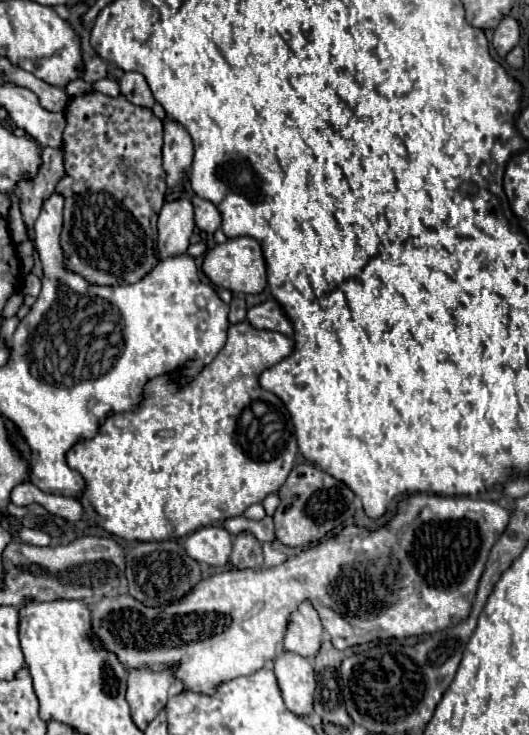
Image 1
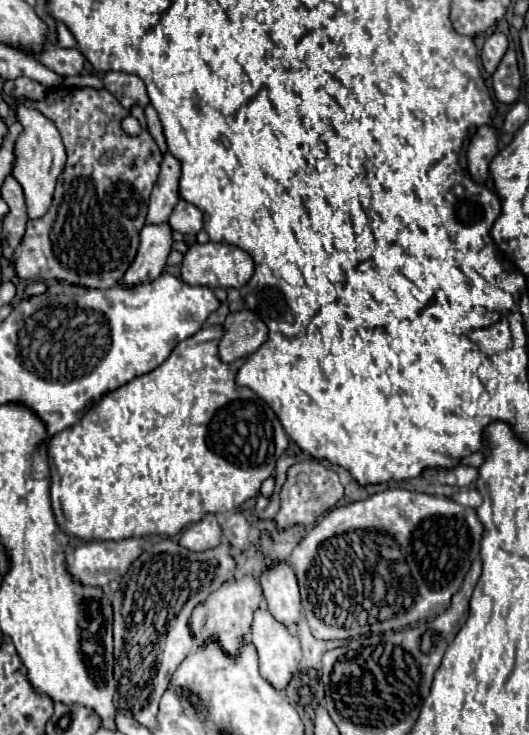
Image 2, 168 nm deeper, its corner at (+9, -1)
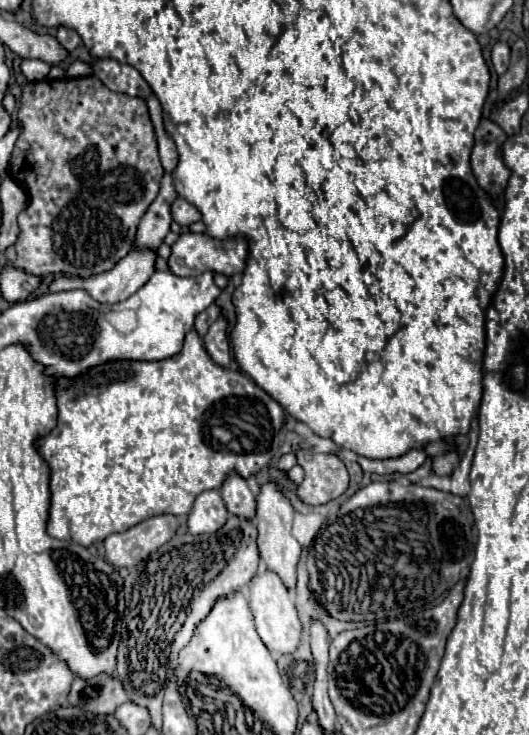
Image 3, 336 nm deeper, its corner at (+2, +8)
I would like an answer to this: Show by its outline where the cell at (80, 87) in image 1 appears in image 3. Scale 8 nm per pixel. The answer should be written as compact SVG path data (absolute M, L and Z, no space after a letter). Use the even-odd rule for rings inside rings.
M23 60L21 64L21 72L29 78L29 80L43 80L49 74L49 64L41 62L41 60Z

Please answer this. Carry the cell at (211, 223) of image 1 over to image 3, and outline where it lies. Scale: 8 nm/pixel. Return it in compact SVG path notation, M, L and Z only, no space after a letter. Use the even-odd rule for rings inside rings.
M175 198L175 202L171 204L171 218L173 218L173 222L177 222L179 226L189 226L189 224L201 220L201 214L199 214L199 210L197 210L193 204L189 204L187 200Z

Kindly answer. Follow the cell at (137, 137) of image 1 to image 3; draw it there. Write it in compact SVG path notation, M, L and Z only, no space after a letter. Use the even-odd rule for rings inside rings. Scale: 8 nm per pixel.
M95 76L29 82L19 98L17 122L21 132L9 160L9 174L25 188L29 202L19 214L21 234L13 266L31 274L69 274L73 278L111 270L129 254L139 220L155 200L163 178L145 100L111 92Z

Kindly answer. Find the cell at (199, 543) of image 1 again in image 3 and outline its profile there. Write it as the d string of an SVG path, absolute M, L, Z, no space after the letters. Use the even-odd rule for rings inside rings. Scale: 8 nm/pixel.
M205 490L197 496L187 526L191 534L211 534L217 532L227 522L227 508L219 490Z

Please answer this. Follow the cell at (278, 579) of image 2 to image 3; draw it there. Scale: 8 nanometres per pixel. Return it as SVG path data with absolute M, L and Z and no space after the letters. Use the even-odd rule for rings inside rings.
M265 482L259 488L259 496L257 496L257 528L259 528L259 552L261 558L265 560L267 568L273 570L275 574L279 574L279 578L285 582L287 588L295 588L297 582L297 562L301 556L301 544L297 542L297 538L293 538L291 526L293 526L293 518L295 518L295 510L289 502L289 498L279 490L279 486L275 482Z

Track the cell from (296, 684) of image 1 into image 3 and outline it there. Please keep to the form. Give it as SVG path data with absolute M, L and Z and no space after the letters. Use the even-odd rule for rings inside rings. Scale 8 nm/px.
M265 570L263 574L257 574L251 580L251 584L249 584L249 608L255 616L257 632L271 652L291 654L297 650L299 636L301 636L301 622L299 622L295 602L291 598L287 586L283 584L283 580L279 580L279 576L275 576L275 572Z

